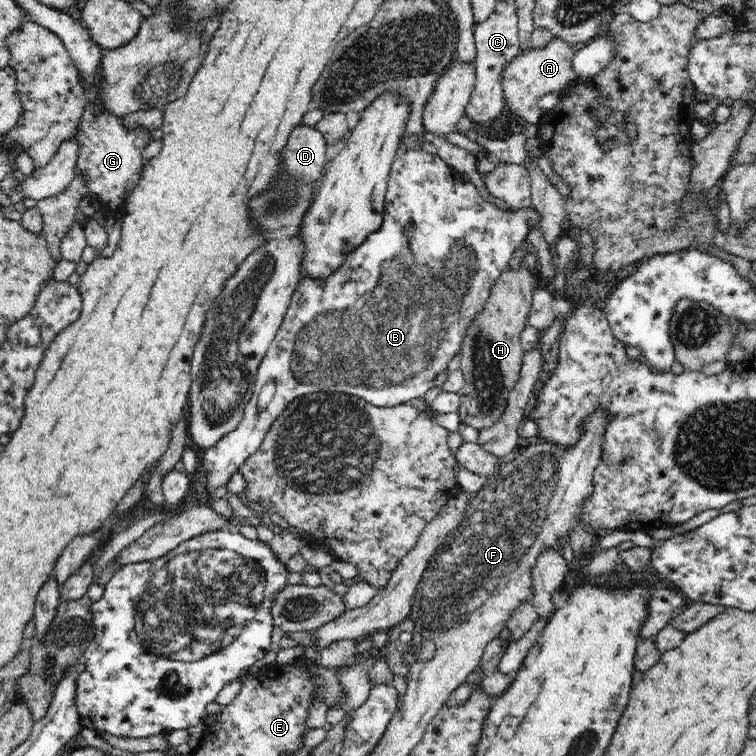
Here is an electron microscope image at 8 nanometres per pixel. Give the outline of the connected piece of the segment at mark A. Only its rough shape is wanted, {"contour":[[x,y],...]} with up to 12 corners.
{"contour":[[553,37],[502,73],[507,114],[539,124],[538,99],[575,80],[585,44]]}

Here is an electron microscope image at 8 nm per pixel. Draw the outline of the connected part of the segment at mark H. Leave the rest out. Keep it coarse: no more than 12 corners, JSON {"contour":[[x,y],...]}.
{"contour":[[504,271],[461,350],[461,423],[502,420],[522,380],[532,271]]}

